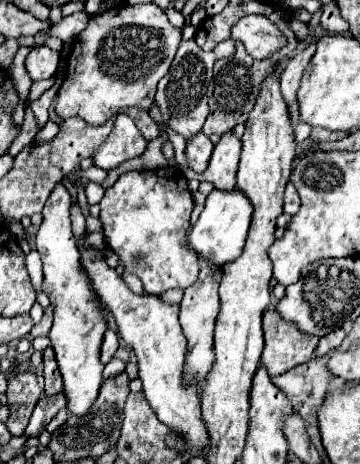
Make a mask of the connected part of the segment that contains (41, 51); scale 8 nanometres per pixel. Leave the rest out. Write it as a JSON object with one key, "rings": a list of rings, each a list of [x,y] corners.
{"rings":[[[35,46],[27,56],[27,72],[33,80],[51,78],[59,66],[59,52],[49,46]]]}

